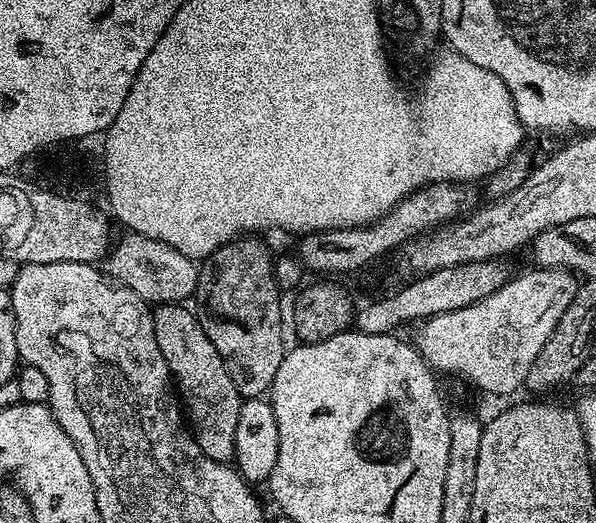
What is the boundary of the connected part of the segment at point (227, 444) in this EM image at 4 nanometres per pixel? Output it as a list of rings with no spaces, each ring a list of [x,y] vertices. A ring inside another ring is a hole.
[[[180,303],[157,305],[152,309],[154,323],[154,339],[158,339],[158,351],[162,351],[162,359],[166,359],[166,367],[172,372],[174,388],[182,402],[190,432],[195,437],[202,455],[215,461],[231,462],[236,456],[234,449],[234,431],[238,431],[238,415],[242,398],[238,387],[234,387],[234,379],[230,379],[230,371],[226,371],[226,363],[222,355],[218,355],[218,347],[210,343],[206,331],[202,331],[202,323],[196,318],[191,308]]]

